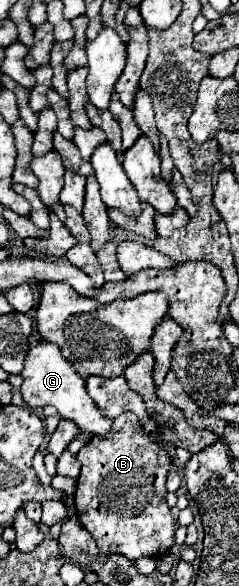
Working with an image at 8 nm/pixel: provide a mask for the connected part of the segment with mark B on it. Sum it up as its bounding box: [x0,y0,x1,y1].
[74,413,176,561]

